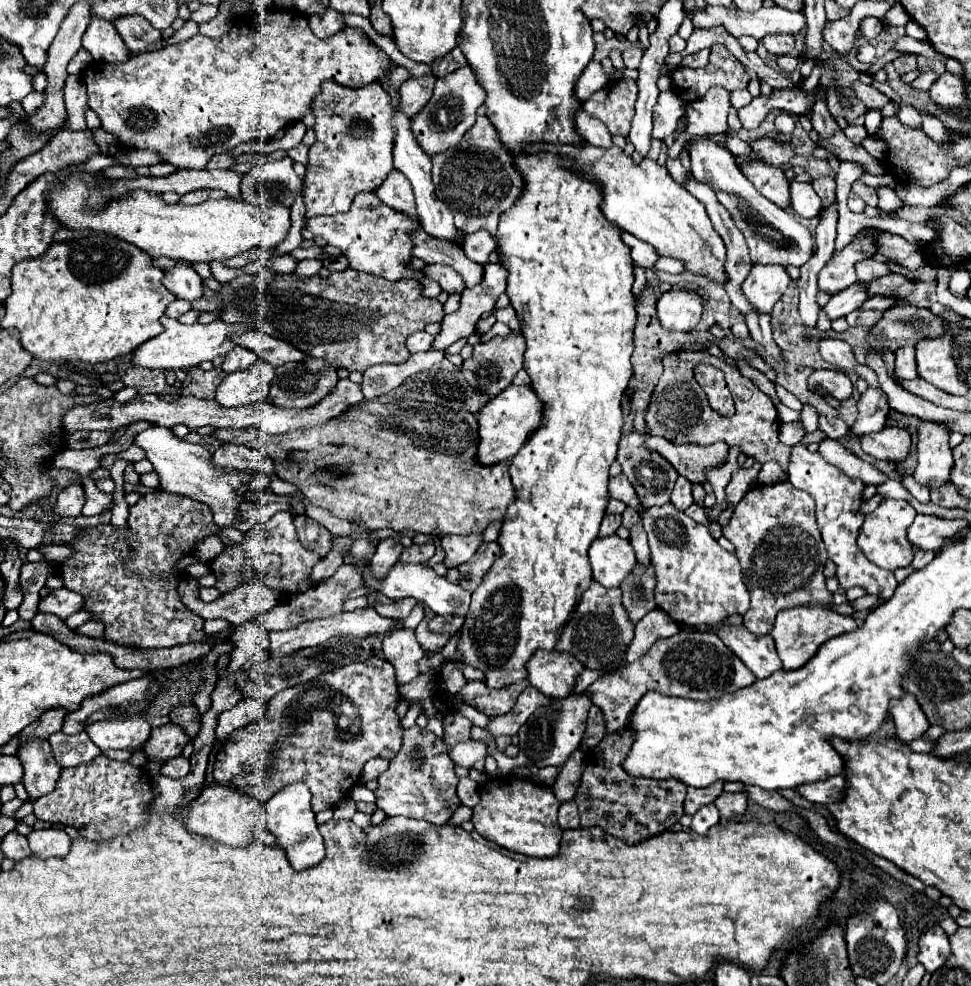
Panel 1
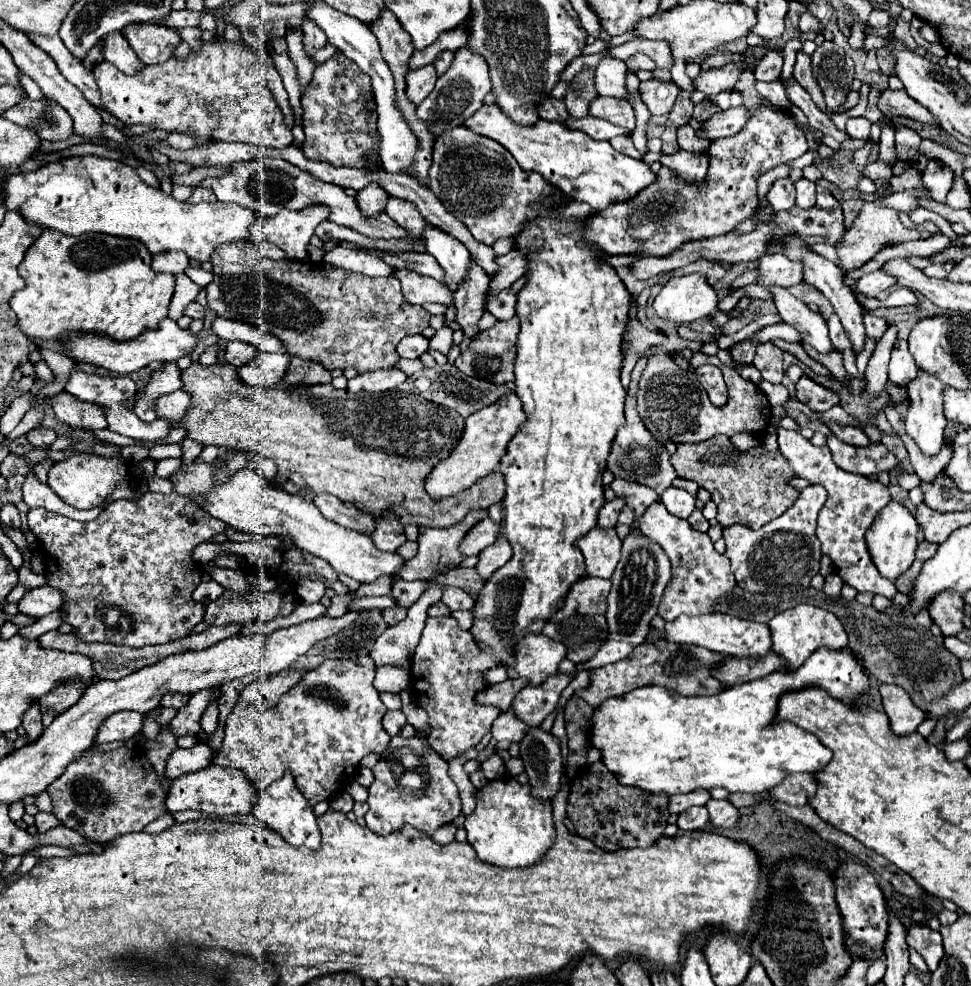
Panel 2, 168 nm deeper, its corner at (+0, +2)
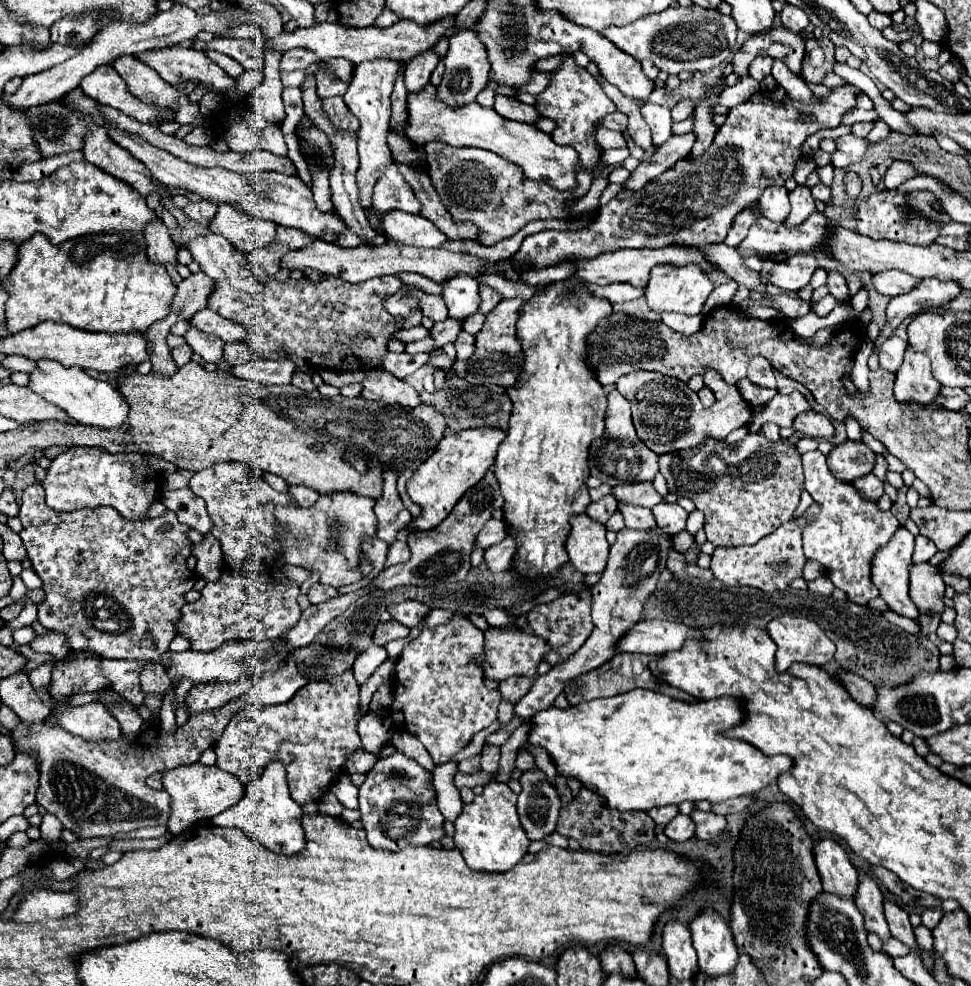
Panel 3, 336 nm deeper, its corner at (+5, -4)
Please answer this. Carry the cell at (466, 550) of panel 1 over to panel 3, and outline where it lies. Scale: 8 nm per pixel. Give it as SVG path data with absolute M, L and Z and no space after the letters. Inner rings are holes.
M491 518L491 522L487 522L487 526L483 526L483 530L479 532L475 546L487 550L487 548L491 548L493 544L499 544L505 536L507 536L507 524L505 524L503 520Z

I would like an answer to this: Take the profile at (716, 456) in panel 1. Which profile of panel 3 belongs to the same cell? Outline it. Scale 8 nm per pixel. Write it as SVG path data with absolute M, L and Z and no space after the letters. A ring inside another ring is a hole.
M749 432L739 446L705 438L703 444L659 456L659 472L667 480L671 494L689 498L697 510L705 514L705 534L713 546L749 546L775 532L783 522L789 522L803 492L803 464L797 446L779 440L771 442L761 432Z

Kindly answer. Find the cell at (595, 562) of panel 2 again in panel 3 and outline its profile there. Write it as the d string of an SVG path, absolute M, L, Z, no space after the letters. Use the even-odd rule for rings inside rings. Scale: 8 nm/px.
M587 514L571 516L571 534L565 542L569 562L583 574L603 572L609 556L605 526L587 518Z

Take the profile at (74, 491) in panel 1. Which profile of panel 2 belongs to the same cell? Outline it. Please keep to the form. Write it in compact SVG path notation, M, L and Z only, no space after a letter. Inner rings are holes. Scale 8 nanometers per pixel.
M76 454L62 462L56 462L48 472L48 486L70 506L88 510L106 500L106 496L122 482L132 484L134 476L130 472L130 464L118 458L102 458L98 454Z

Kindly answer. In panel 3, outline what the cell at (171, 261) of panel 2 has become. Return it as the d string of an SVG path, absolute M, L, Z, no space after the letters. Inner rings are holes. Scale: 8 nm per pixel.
M151 222L147 230L143 230L145 240L147 240L147 258L157 264L167 264L175 262L177 258L177 248L171 242L171 236L167 234L165 224L161 222Z

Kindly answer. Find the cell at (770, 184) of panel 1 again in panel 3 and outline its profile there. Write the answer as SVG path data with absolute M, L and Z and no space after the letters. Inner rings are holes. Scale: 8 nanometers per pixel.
M771 186L767 188L761 198L759 198L759 212L761 216L773 220L773 222L783 222L789 214L789 192L783 186Z

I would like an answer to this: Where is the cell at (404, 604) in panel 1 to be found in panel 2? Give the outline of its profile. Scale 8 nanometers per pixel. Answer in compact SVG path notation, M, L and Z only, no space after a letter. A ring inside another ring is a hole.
M392 606L392 608L382 610L382 616L384 616L384 620L386 620L388 626L394 626L394 624L402 622L406 618L406 614L408 614L408 610L400 608L400 606Z

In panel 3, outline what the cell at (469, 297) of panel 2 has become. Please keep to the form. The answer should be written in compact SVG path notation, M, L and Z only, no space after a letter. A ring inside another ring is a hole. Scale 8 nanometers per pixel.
M443 320L439 324L433 324L433 328L429 330L429 336L435 340L435 350L441 350L447 342L455 342L457 334L461 332L461 326L457 320Z

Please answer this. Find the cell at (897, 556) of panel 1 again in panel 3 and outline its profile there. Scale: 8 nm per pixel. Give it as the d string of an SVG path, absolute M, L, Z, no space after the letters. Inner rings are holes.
M901 526L895 532L895 536L889 540L889 544L885 548L881 548L879 552L875 552L873 566L871 566L871 578L873 578L875 586L879 588L879 596L885 600L885 604L889 606L891 612L895 612L899 616L905 616L905 618L917 620L919 610L909 598L909 572L907 572L909 564L911 564L913 544L915 544L915 536L905 526Z

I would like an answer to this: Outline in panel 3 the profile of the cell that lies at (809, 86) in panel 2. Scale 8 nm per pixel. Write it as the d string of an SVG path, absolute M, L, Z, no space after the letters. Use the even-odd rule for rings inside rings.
M777 28L767 30L767 34L755 34L751 36L733 56L733 72L737 76L745 76L749 70L751 60L758 56L767 55L777 58L789 66L793 72L801 72L801 62L805 56L805 42L799 34L787 30L787 28Z

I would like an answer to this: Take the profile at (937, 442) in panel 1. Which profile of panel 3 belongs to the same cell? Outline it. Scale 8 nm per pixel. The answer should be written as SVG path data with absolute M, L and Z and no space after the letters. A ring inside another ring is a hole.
M907 348L903 366L897 370L895 380L895 398L899 402L921 402L929 404L937 396L939 382L931 374L931 362L923 352L913 352Z

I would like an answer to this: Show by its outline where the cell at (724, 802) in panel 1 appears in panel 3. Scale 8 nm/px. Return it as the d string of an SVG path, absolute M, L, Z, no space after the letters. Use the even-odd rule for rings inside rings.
M693 810L689 816L695 822L695 838L699 838L699 840L713 842L727 826L727 820L723 816L713 814L713 812Z

